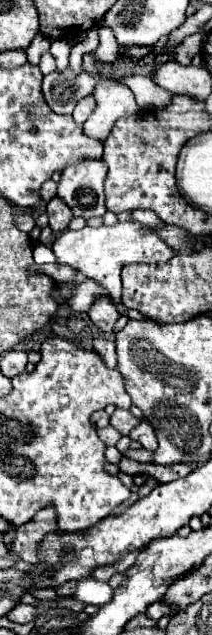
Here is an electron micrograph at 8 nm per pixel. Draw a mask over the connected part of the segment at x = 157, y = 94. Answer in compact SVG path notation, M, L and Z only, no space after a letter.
M132 75L126 79L116 79L116 81L128 85L132 89L132 93L136 95L136 101L144 109L162 109L162 105L166 105L166 101L170 101L170 97L174 97L174 93L170 93L168 89L162 89L150 77Z

